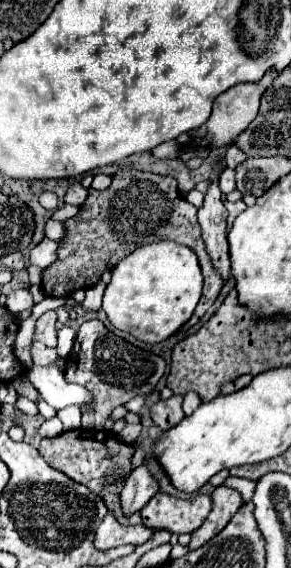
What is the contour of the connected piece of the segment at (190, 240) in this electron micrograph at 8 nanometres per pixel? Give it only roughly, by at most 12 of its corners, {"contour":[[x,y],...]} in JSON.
{"contour":[[119,170],[65,220],[47,296],[91,288],[137,248],[189,246],[219,296],[197,208],[177,180]]}

